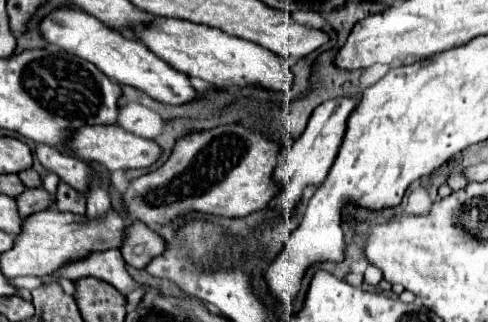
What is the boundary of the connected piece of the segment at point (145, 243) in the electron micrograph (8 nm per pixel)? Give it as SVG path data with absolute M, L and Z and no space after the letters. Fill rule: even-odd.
M132 221L124 229L120 251L128 265L144 269L152 257L164 251L164 239L156 231L148 229L142 221Z

